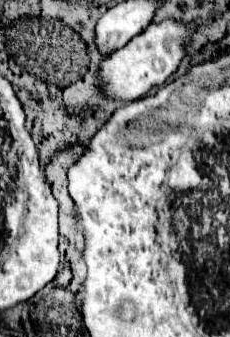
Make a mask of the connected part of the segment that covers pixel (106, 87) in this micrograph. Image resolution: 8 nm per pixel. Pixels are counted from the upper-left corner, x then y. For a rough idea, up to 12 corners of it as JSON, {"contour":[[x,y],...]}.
{"contour":[[173,18],[109,54],[103,92],[137,100],[163,86],[201,20]]}

